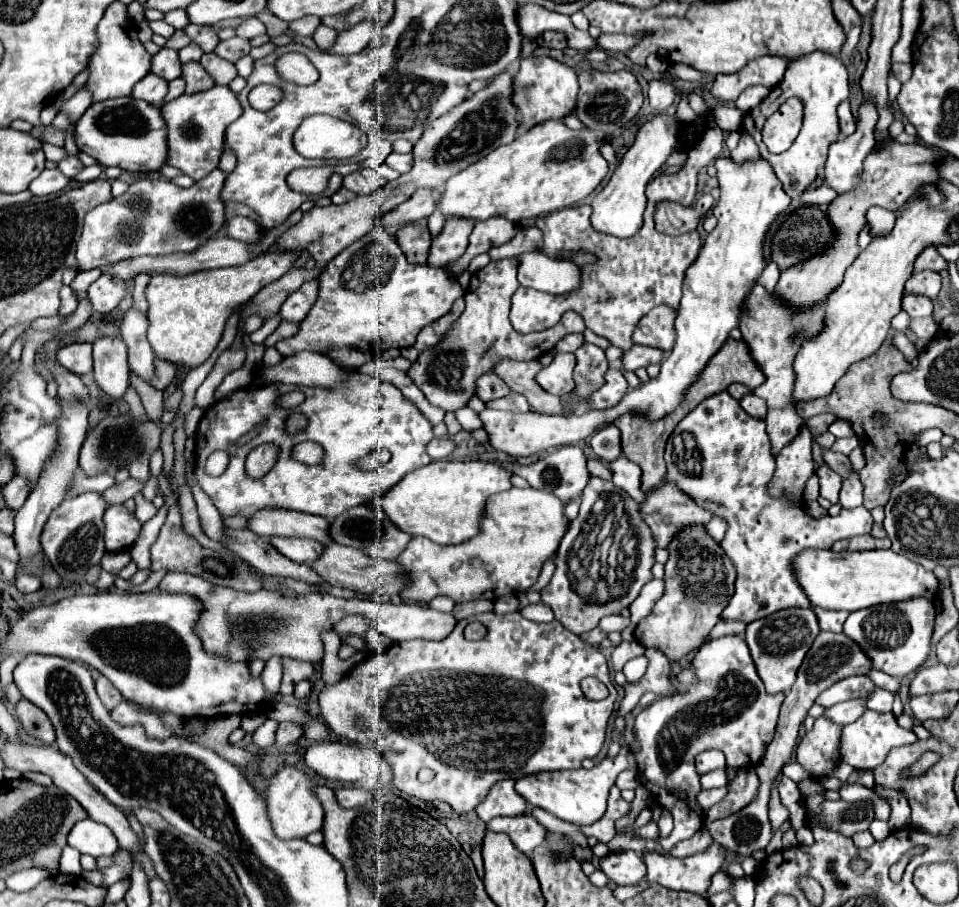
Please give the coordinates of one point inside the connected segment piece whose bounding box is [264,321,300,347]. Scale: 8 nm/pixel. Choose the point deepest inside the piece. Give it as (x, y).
(286, 329)

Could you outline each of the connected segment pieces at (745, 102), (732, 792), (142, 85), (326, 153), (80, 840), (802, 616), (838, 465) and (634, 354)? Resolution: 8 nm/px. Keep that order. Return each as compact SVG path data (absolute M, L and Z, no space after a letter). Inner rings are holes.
M762 85L748 87L738 97L735 106L744 113L748 113L752 108L761 103L769 95L769 92L769 89L764 89Z
M738 769L736 777L732 779L726 797L716 803L712 809L704 811L704 823L712 823L716 819L724 819L736 811L740 811L744 805L748 805L758 789L758 777L754 769Z
M148 73L142 81L136 83L136 89L132 91L132 97L144 99L144 101L158 107L164 101L166 93L168 93L168 83L164 79L160 79L158 75Z
M310 115L294 133L294 149L304 157L350 159L360 151L360 129L330 115Z
M92 819L78 821L70 835L68 835L68 845L76 847L80 853L88 853L92 857L100 855L110 855L116 853L118 841L114 833L110 833L102 823L96 823Z
M790 607L776 611L764 619L758 619L746 627L746 645L752 651L752 659L756 663L758 675L764 681L768 693L788 691L792 683L796 681L796 671L806 655L806 651L812 647L814 639L818 637L820 627L816 621L814 607Z
M822 449L822 457L826 461L826 465L830 469L834 469L836 473L840 473L842 477L846 477L846 471L850 469L850 461L846 455L840 455L840 453L832 453L830 449Z
M632 345L622 355L622 369L624 371L636 371L638 367L648 367L650 363L660 363L664 353L660 349L644 347L644 345Z

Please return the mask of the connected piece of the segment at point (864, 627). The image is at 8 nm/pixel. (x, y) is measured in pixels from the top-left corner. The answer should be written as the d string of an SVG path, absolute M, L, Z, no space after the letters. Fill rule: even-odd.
M910 597L898 603L878 605L850 613L844 623L844 633L858 643L858 647L872 661L872 667L892 677L904 677L916 671L928 657L930 637L934 629L934 605L926 597Z

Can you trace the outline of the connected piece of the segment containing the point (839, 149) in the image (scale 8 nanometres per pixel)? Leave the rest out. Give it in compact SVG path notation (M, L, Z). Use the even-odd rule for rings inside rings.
M868 97L866 101L862 101L860 109L858 109L858 119L856 119L856 131L848 137L840 137L838 141L834 141L830 145L830 151L828 151L828 159L826 159L826 165L824 165L824 181L834 187L838 193L846 193L850 191L856 183L858 183L858 177L862 173L862 161L864 157L872 151L874 143L876 143L876 137L874 137L874 129L876 129L876 123L878 123L878 109L876 109L876 101L872 97Z

